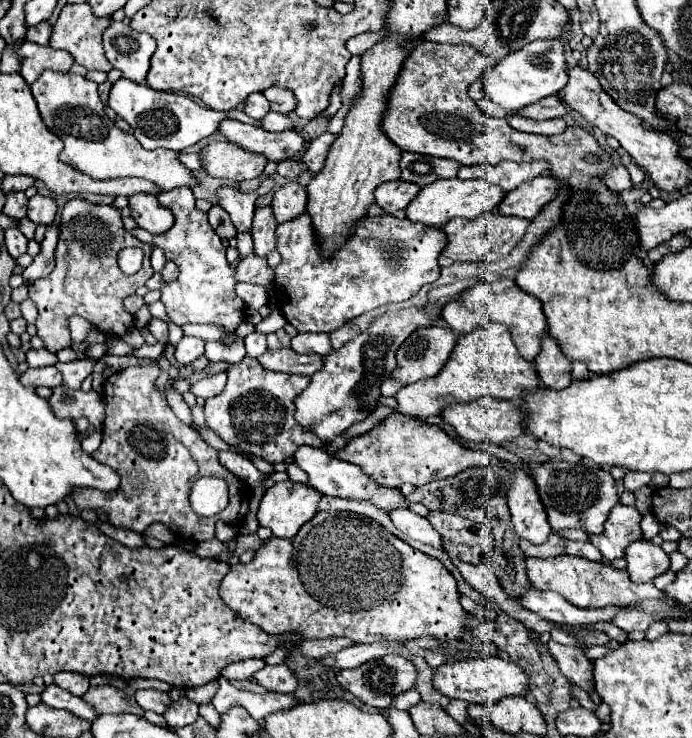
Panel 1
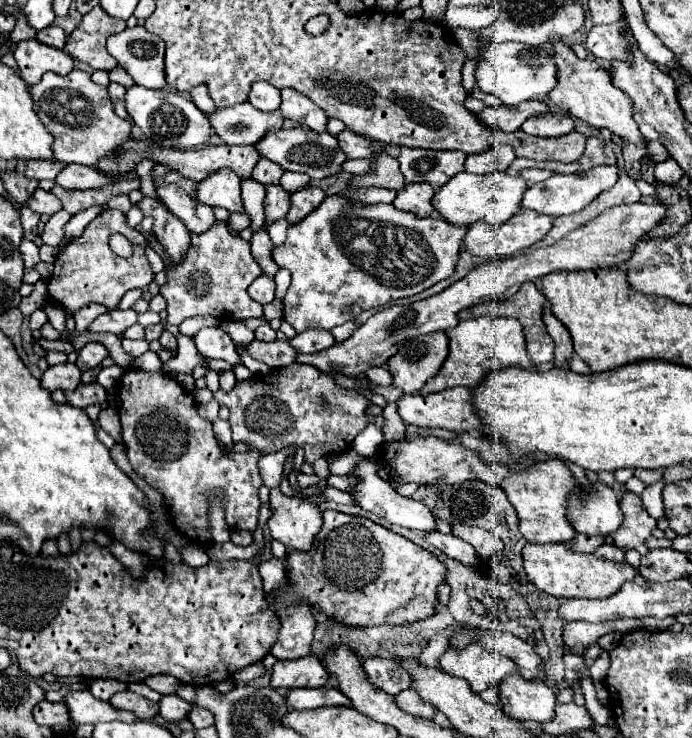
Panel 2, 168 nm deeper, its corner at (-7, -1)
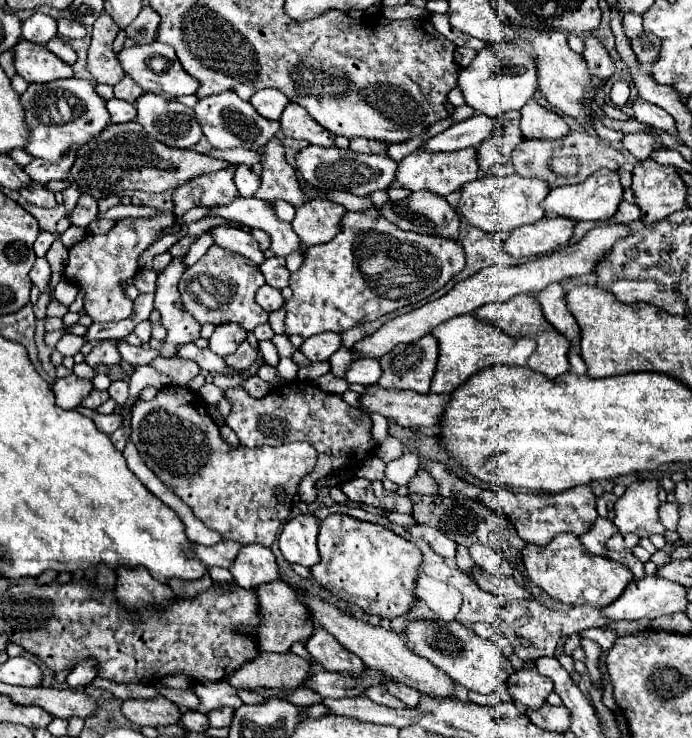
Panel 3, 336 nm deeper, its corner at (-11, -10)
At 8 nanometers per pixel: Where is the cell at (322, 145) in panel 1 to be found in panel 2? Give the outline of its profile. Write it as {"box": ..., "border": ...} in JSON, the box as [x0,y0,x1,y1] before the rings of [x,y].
{"box":[337,129,373,159],"border":[[[345,129],[337,135],[337,139],[339,139],[339,149],[345,153],[347,159],[369,159],[373,155],[371,141],[363,135]]]}

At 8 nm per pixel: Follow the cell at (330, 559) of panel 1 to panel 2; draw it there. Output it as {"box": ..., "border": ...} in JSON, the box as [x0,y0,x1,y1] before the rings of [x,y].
{"box":[265,511,447,627],"border":[[[337,511],[323,513],[323,527],[317,533],[313,547],[309,551],[291,551],[285,559],[287,583],[277,589],[275,595],[265,593],[265,601],[273,613],[287,609],[289,605],[309,605],[323,611],[337,623],[351,627],[375,627],[375,625],[413,625],[417,621],[429,619],[437,613],[439,593],[437,589],[445,583],[447,567],[429,551],[421,549],[413,541],[365,519],[353,517]]]}

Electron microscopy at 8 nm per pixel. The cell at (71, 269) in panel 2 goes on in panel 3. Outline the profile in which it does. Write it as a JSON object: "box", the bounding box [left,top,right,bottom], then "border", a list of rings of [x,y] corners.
{"box":[65,212,175,322],"border":[[[163,212],[153,218],[121,218],[111,232],[103,236],[87,234],[69,250],[65,276],[81,290],[85,290],[85,312],[93,318],[93,322],[117,322],[131,316],[133,302],[125,296],[119,282],[129,280],[137,274],[137,260],[143,250],[173,226],[175,216],[171,212]]]}

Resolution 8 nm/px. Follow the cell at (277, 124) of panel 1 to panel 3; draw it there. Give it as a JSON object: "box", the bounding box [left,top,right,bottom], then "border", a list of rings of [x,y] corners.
{"box":[195,92,279,150],"border":[[[223,92],[223,94],[215,94],[215,96],[205,96],[205,98],[199,98],[195,108],[195,118],[205,134],[205,138],[209,140],[209,144],[213,148],[249,148],[249,150],[257,150],[261,148],[263,144],[267,144],[267,140],[271,140],[277,130],[279,130],[279,124],[273,122],[273,120],[267,120],[263,118],[261,114],[255,112],[255,108],[237,98],[235,92]]]}

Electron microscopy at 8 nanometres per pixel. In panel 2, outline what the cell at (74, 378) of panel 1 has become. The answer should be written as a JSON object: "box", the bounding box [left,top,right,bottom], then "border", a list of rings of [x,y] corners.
{"box":[77,343,107,371],"border":[[[87,343],[87,345],[79,351],[77,367],[79,367],[81,371],[89,371],[89,369],[97,367],[105,357],[107,357],[107,349],[105,349],[101,343]]]}

